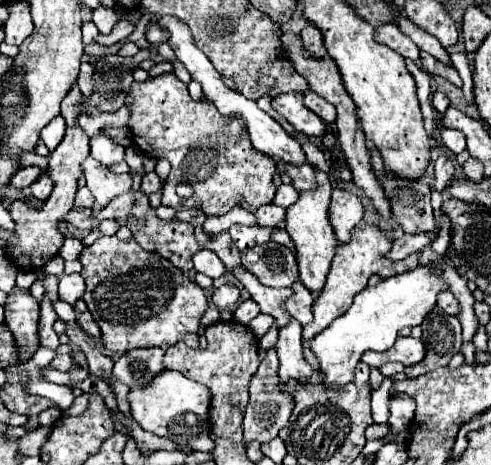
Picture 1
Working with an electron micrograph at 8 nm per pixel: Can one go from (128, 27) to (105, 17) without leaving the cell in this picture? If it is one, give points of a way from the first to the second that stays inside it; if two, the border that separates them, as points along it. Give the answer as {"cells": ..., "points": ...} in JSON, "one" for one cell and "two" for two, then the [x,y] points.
{"cells":"two","points":[[99,33],[109,35],[112,32],[116,23],[119,21]]}

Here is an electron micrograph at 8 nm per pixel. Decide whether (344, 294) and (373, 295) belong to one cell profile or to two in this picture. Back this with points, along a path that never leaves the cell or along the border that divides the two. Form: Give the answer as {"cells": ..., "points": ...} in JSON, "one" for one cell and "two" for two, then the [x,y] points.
{"cells":"two","points":[[312,338],[322,332],[324,328],[330,326],[338,316],[342,316],[344,312],[347,312],[350,306],[352,306],[355,297],[367,286]]}

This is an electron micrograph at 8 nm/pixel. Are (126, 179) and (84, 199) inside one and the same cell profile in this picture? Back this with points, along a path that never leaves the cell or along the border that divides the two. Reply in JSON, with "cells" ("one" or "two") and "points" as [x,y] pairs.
{"cells":"two","points":[[86,186],[91,190],[91,193],[95,198],[94,207],[90,211]]}

